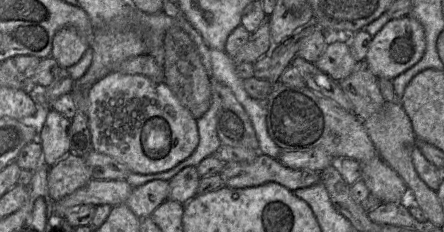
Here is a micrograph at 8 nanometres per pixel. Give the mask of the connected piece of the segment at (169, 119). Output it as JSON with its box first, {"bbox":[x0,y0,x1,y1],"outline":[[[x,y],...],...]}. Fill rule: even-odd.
{"bbox":[88,71,197,173],"outline":[[[112,71],[97,81],[88,94],[88,127],[93,150],[125,164],[131,173],[168,171],[197,148],[197,122],[169,87],[143,75]]]}

